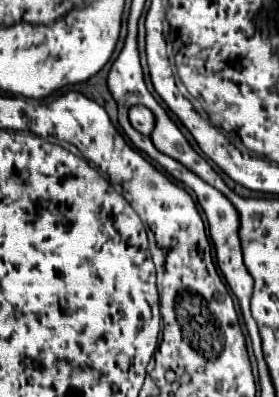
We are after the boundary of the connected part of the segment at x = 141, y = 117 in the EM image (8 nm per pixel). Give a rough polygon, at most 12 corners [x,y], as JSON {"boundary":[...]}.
{"boundary":[[144,105],[130,109],[132,127],[150,135],[156,125],[152,111]]}

